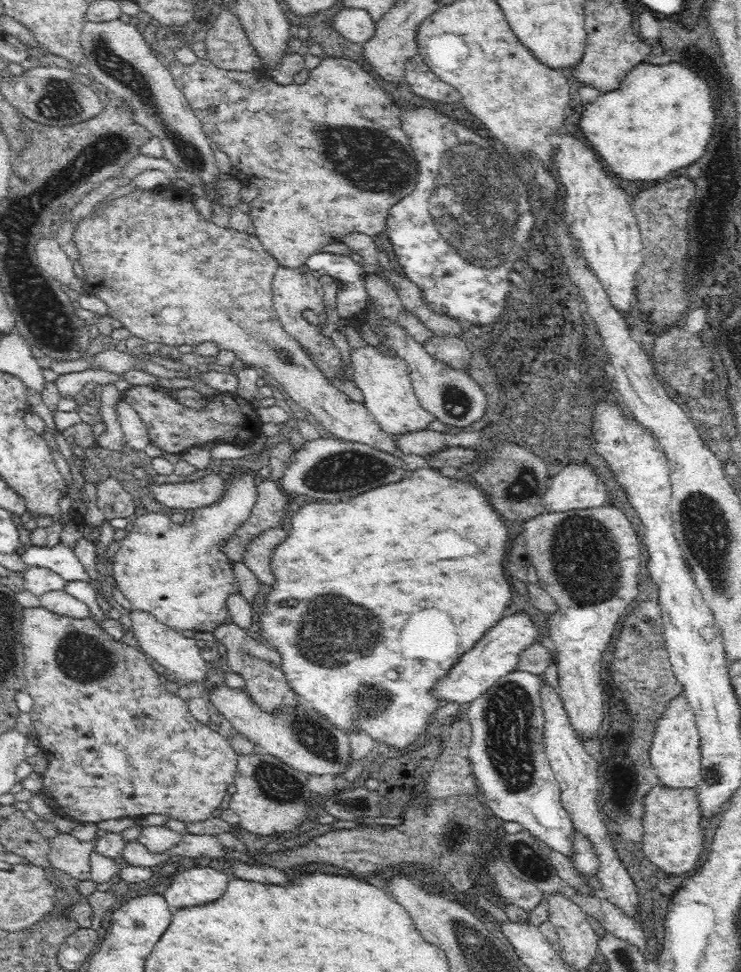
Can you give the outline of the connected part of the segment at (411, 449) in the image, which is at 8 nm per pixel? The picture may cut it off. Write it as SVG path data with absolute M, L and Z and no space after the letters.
M429 429L416 430L414 433L390 434L397 447L408 455L416 454L416 456L423 457L426 454L432 454L432 452L438 452L438 450L445 448L446 441L444 441L444 436L444 432L441 433Z

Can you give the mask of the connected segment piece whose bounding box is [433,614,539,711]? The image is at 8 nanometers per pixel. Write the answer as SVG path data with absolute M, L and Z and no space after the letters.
M514 614L502 618L496 626L484 634L470 652L466 652L458 660L458 664L450 670L449 674L438 682L438 690L433 696L442 699L442 706L448 703L459 704L464 711L466 706L474 702L474 699L490 690L500 677L516 671L518 658L522 652L537 641L539 641L538 630L534 628L532 620L526 614Z

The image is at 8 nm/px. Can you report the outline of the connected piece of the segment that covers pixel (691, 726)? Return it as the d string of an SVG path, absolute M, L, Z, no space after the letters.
M676 697L667 706L662 720L658 722L658 732L654 734L650 750L650 762L662 785L670 789L696 790L703 783L700 737L695 724L695 713L691 710L687 698Z

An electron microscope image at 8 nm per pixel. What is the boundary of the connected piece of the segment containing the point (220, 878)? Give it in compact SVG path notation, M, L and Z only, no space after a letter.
M192 867L169 878L168 888L162 895L173 909L206 904L223 896L230 876L229 871L218 871L212 867Z

